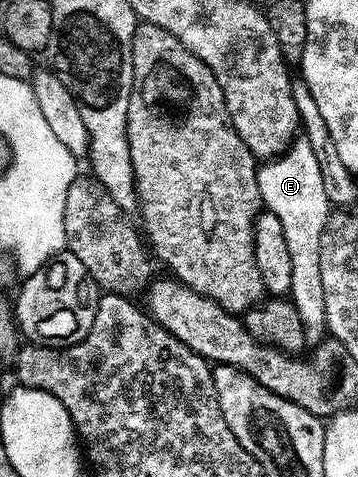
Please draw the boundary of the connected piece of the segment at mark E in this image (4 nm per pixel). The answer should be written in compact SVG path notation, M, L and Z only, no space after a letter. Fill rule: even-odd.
M296 138L293 143L275 159L258 165L259 193L263 199L263 208L277 214L281 226L285 229L285 242L289 245L289 258L293 261L293 282L289 298L297 306L301 314L301 322L305 326L308 345L314 346L324 339L327 332L325 318L325 286L321 286L321 234L333 211L333 205L325 198L325 182L321 182L321 166L317 166L317 154L313 154L313 146L305 138Z

